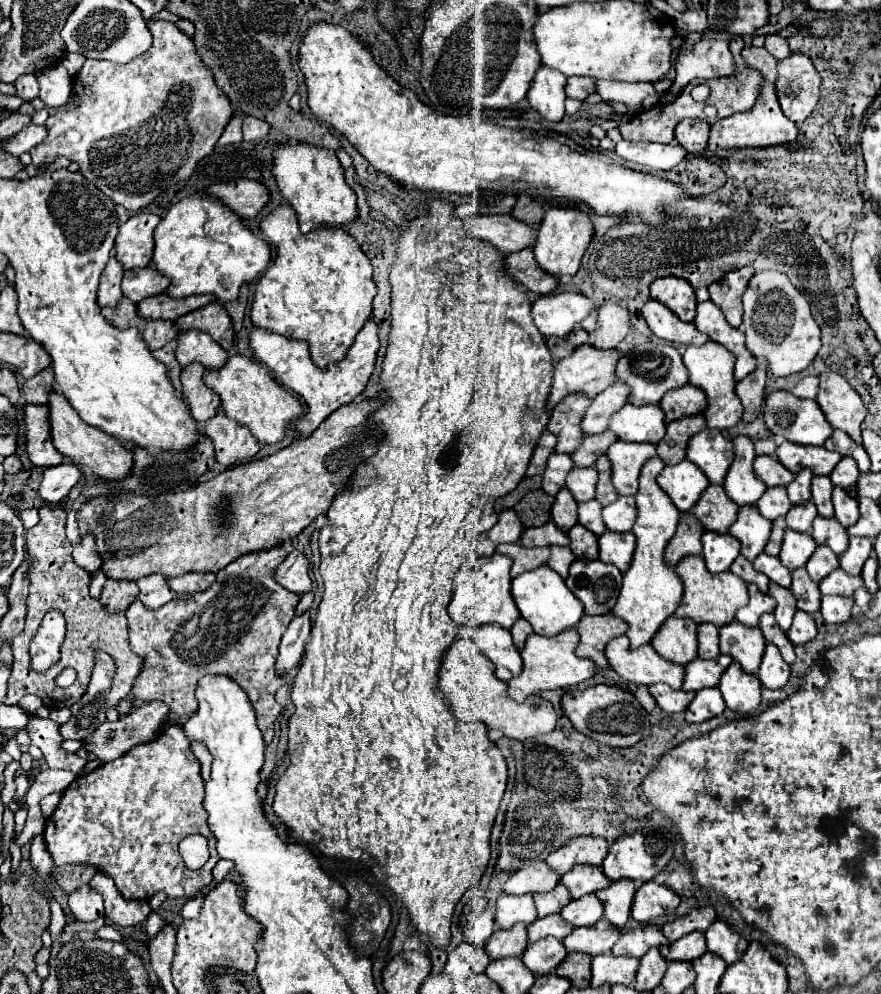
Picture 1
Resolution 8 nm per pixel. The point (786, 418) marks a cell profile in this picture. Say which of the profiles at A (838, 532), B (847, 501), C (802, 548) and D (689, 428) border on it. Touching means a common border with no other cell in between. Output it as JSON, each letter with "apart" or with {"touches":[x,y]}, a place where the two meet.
{"A":"apart","B":"apart","C":"apart","D":"apart"}

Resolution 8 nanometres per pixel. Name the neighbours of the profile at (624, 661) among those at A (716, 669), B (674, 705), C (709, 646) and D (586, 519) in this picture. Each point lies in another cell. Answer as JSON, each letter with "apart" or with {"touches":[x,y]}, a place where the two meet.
{"A":{"touches":[683,676]},"B":{"touches":[666,684]},"C":"apart","D":"apart"}

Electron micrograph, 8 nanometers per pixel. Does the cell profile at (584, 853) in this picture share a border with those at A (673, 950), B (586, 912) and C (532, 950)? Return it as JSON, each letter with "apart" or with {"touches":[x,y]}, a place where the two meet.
{"A":"apart","B":"apart","C":"apart"}

